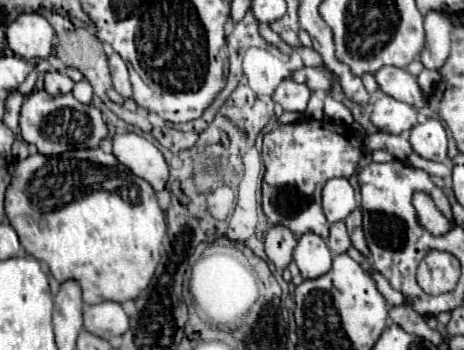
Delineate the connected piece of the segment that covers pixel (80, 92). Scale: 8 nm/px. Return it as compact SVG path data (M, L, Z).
M79 81L73 87L73 95L81 101L81 103L91 103L93 99L93 87L87 81Z

